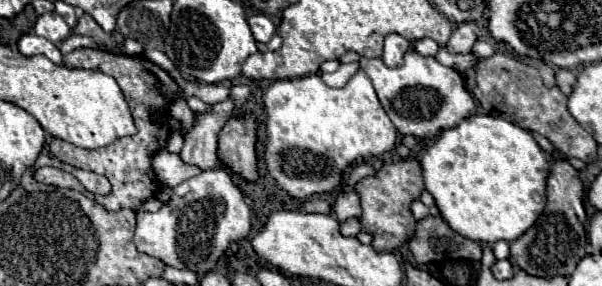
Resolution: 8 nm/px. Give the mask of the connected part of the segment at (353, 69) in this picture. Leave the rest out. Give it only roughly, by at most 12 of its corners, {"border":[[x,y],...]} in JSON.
{"border":[[343,63],[335,73],[323,73],[329,87],[343,87],[359,63]]}

